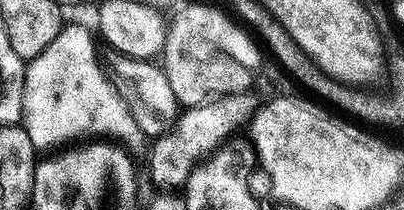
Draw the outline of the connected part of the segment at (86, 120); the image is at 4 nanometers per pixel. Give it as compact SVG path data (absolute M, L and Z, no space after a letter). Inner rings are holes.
M70 24L63 25L56 40L52 40L44 52L26 62L21 125L25 126L38 152L50 152L77 143L74 142L77 138L107 138L126 148L144 138L121 95L114 89L113 81L98 66L89 32L82 26Z

